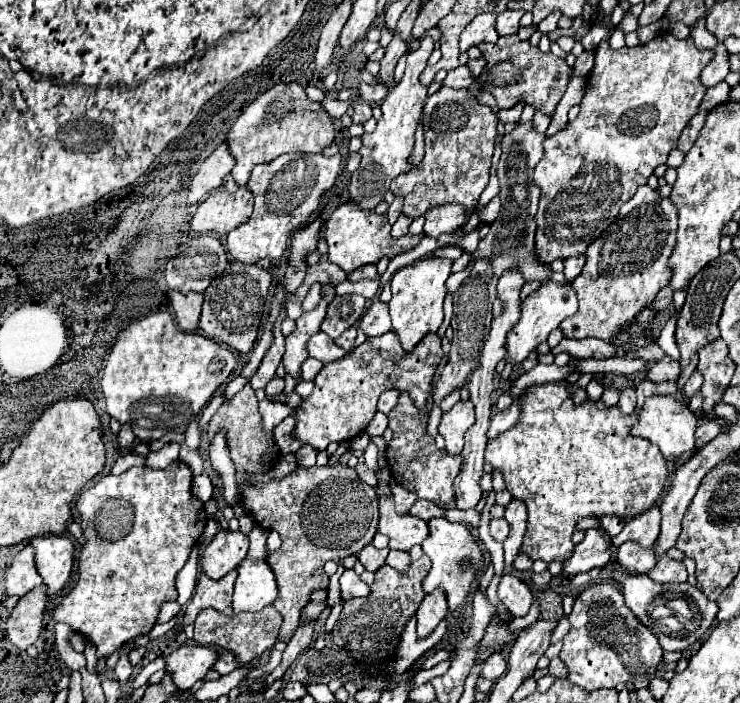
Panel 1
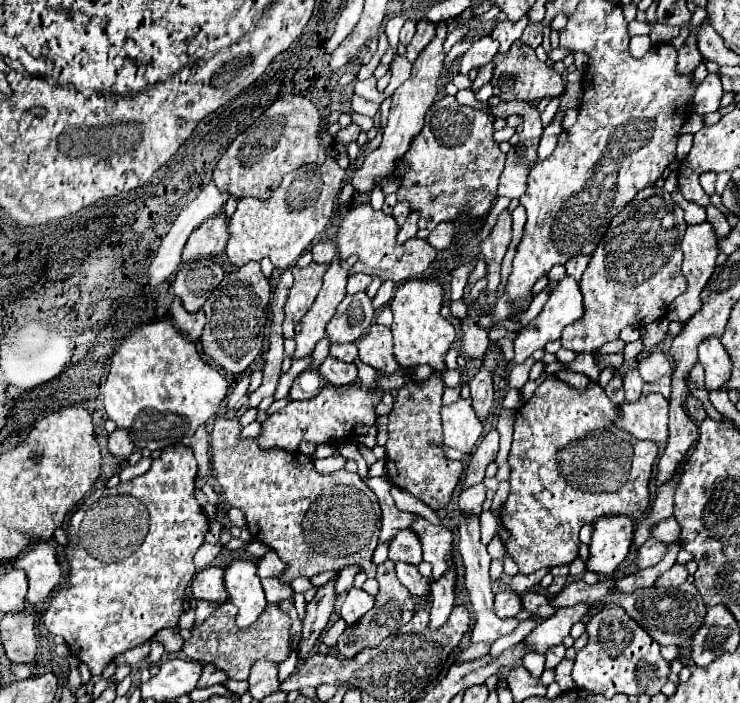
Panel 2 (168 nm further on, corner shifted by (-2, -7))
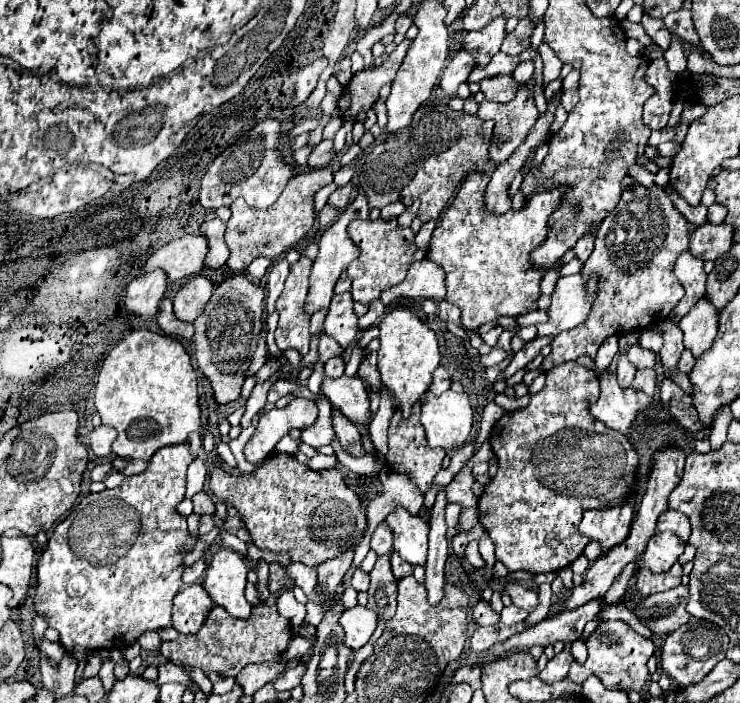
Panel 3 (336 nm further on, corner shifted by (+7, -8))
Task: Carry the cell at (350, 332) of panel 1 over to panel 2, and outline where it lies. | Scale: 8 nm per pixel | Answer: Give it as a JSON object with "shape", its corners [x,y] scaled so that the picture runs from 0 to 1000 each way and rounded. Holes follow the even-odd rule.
{"shape":[[[450,488],[445,505],[464,516],[477,516],[482,511],[482,491],[480,488]]]}

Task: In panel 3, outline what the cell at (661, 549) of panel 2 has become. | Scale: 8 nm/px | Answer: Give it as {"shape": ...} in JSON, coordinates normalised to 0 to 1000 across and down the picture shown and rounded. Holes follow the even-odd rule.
{"shape":[[[908,757],[886,760],[881,762],[876,780],[868,788],[868,805],[884,817],[903,814],[922,785],[924,785],[924,771],[914,760]]]}

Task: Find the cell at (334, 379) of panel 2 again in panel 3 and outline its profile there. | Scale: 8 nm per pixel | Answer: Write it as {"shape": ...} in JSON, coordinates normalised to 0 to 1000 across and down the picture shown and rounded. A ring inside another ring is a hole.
{"shape":[[[441,535],[435,543],[435,558],[476,600],[481,603],[500,600],[497,558],[495,552],[489,552],[489,541],[484,535],[459,535],[459,538]]]}

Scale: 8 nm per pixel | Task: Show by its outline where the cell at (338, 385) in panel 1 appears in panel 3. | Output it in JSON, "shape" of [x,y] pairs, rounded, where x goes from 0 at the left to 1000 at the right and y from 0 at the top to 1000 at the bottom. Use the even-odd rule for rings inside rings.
{"shape":[[[397,566],[384,580],[370,580],[351,592],[343,620],[335,626],[330,637],[330,649],[335,657],[354,657],[357,649],[370,643],[370,634],[384,623],[392,612],[414,612],[430,595],[430,578],[416,566]]]}

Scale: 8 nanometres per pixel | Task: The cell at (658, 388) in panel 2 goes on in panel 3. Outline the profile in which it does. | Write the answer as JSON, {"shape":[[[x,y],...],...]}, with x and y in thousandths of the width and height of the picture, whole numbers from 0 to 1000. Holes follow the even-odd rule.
{"shape":[[[862,526],[854,543],[854,552],[873,558],[876,563],[884,563],[886,558],[886,529],[884,526]]]}

